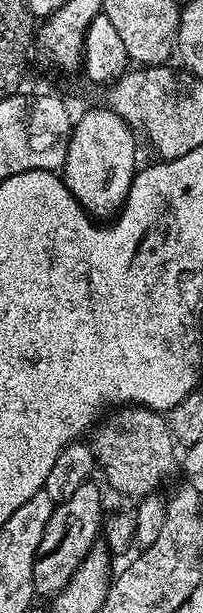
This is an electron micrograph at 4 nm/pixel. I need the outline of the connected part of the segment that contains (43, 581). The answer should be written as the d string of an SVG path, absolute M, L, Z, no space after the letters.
M88 481L75 490L73 497L55 505L49 517L49 525L45 525L45 533L38 536L39 544L33 561L33 585L36 596L54 597L69 585L69 577L77 573L77 565L85 561L85 557L96 546L105 524L103 515L103 495Z

